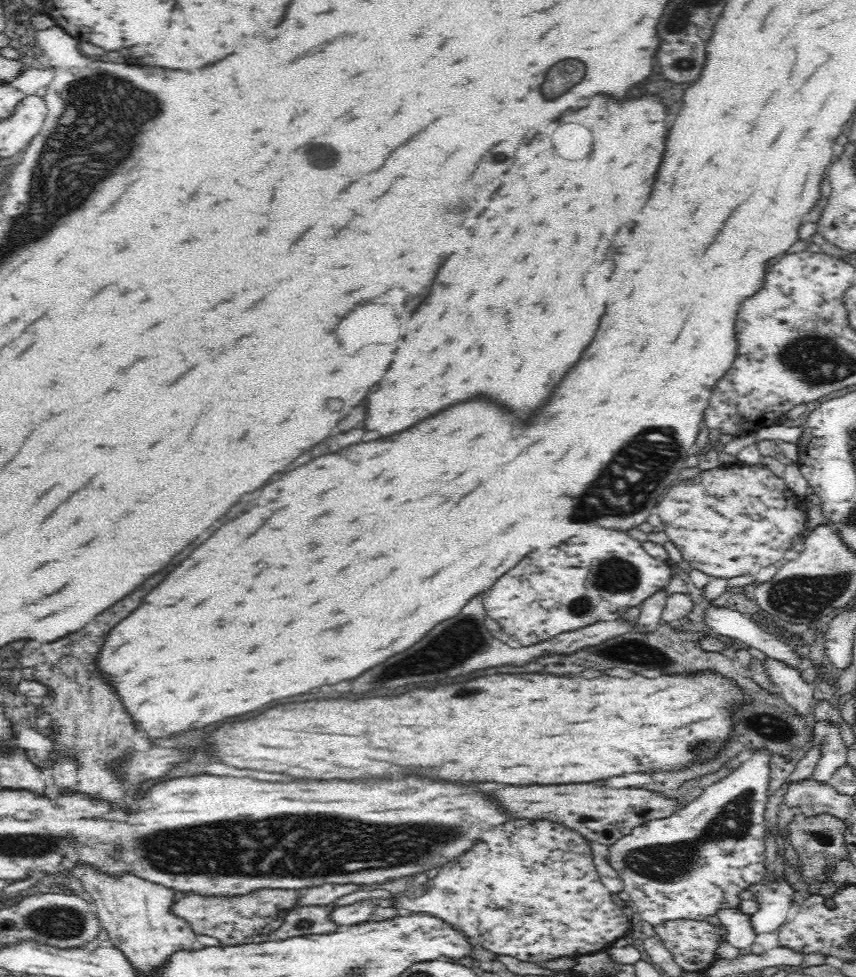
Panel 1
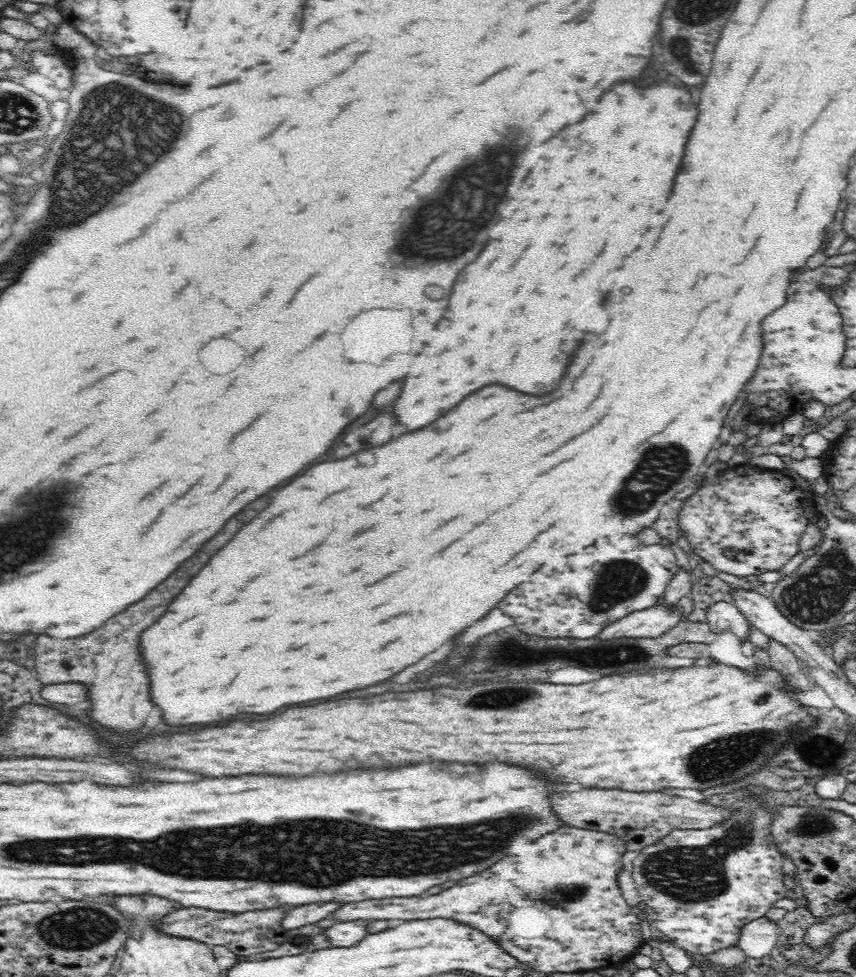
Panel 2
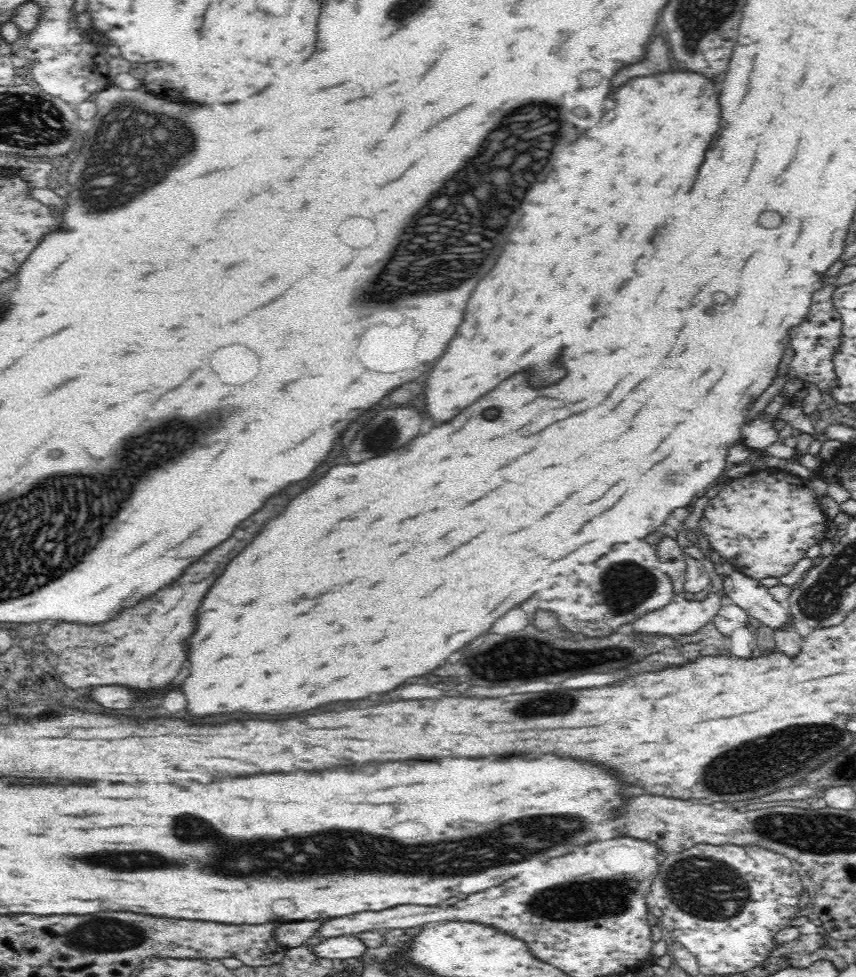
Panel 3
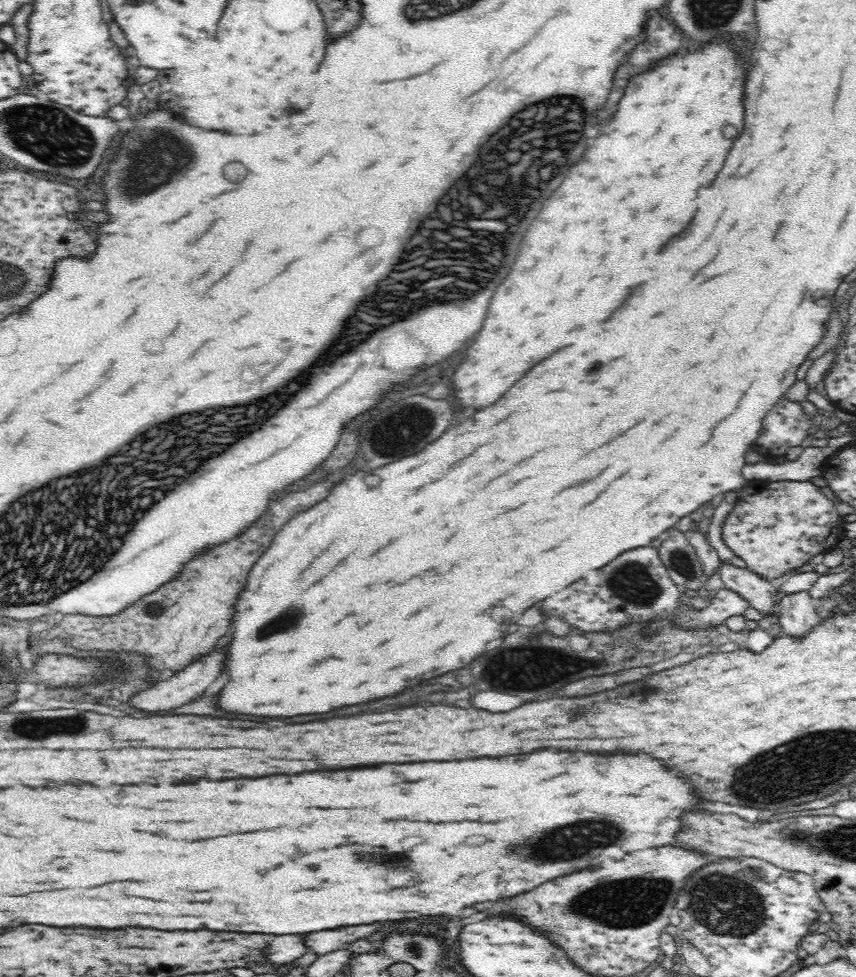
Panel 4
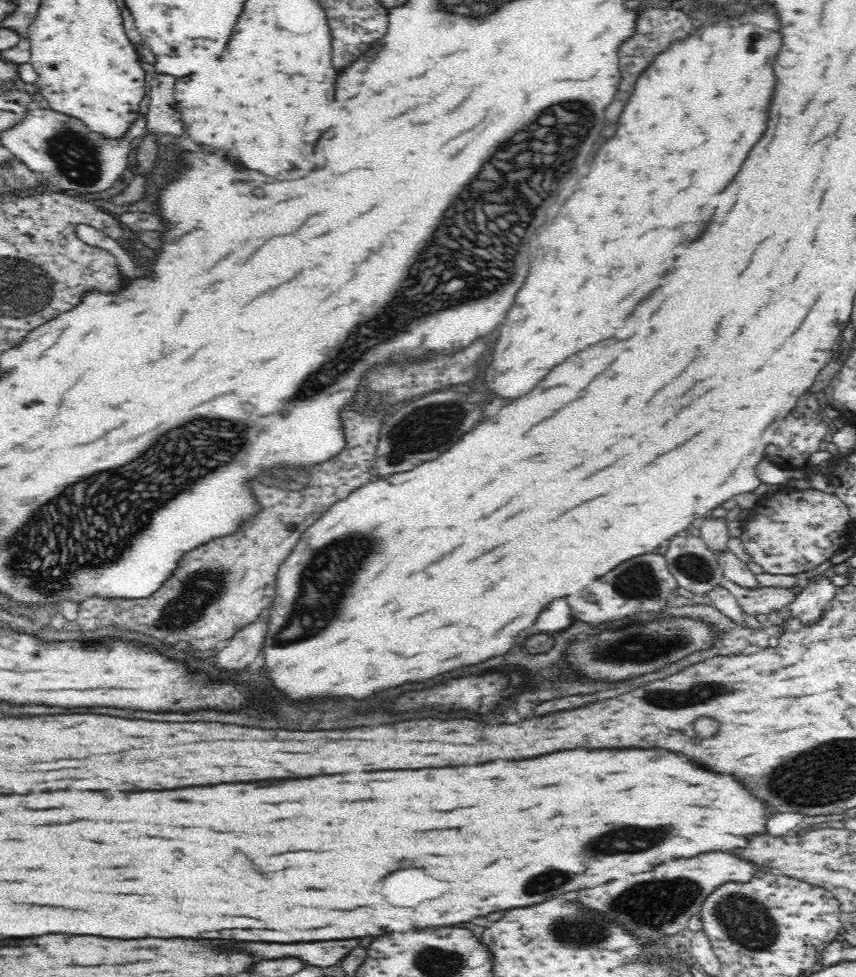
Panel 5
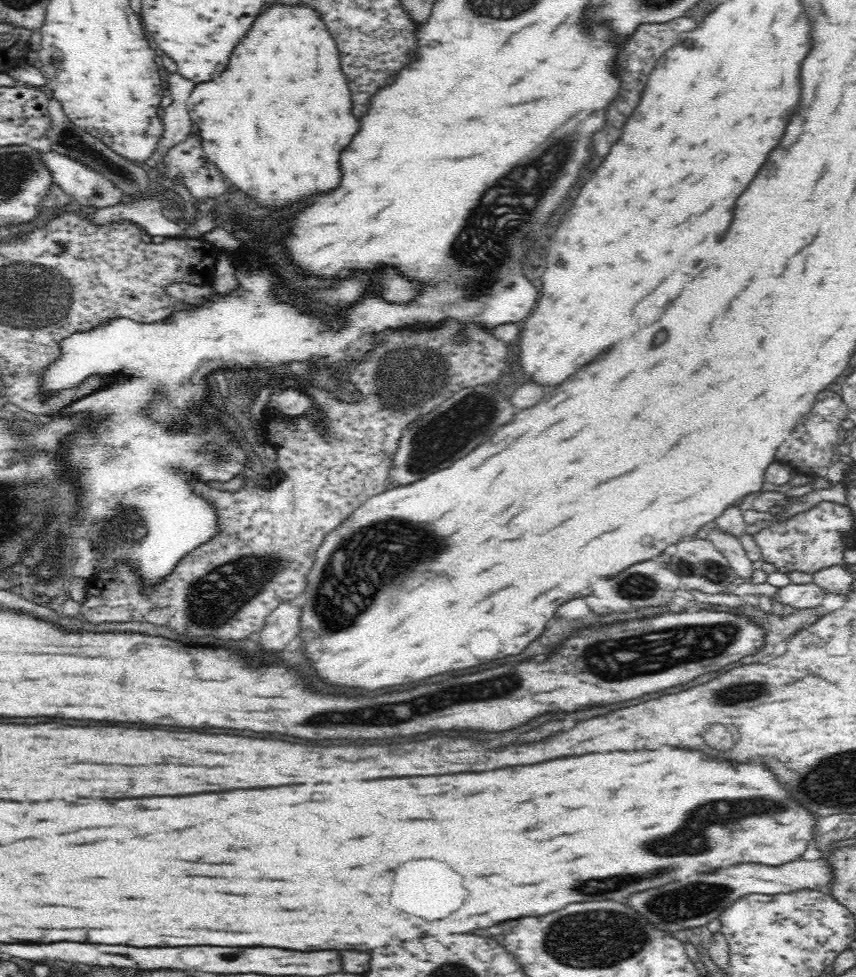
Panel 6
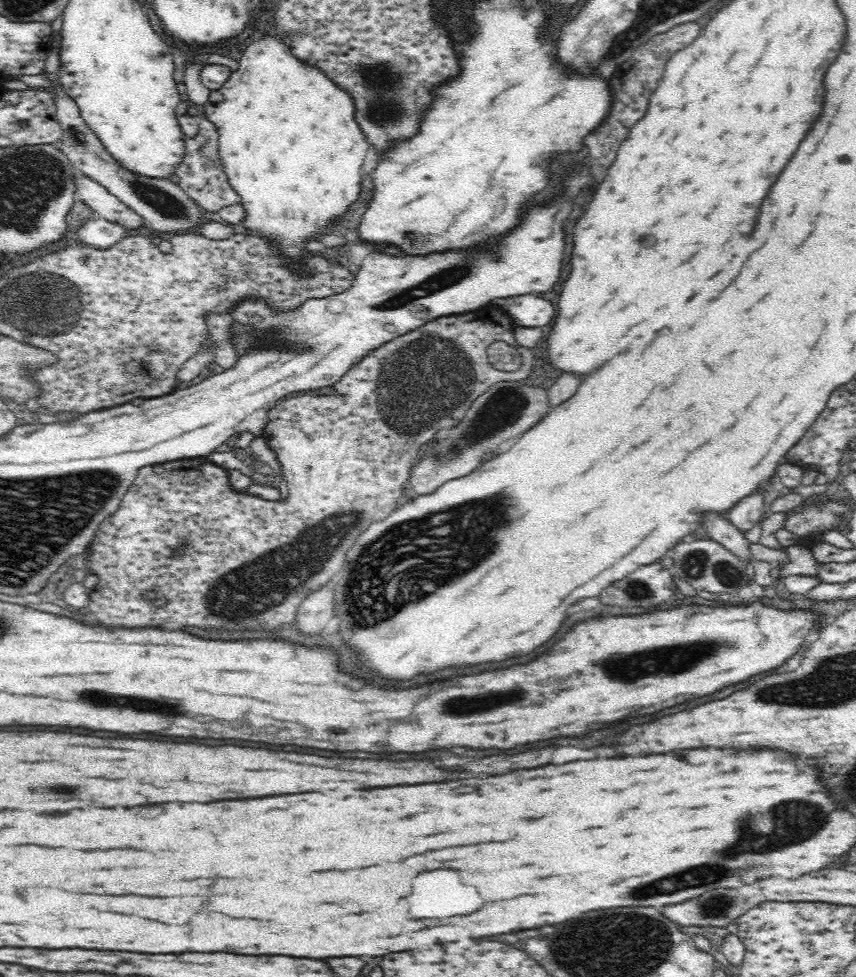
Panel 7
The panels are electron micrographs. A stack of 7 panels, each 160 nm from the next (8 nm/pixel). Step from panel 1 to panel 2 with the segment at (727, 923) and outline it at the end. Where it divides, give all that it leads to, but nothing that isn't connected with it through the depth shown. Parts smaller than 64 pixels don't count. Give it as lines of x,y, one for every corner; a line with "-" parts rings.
766,917
750,919
741,924
737,945
750,958
762,958
770,954
779,936
778,925

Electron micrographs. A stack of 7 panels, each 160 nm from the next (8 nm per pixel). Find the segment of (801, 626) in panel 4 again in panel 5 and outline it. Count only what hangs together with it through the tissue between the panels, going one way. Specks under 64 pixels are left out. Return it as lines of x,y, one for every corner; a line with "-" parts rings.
819,575
803,583
803,589
796,594
790,609
791,618
796,618
804,627
812,625
821,618
830,600
834,598
836,586
830,578

